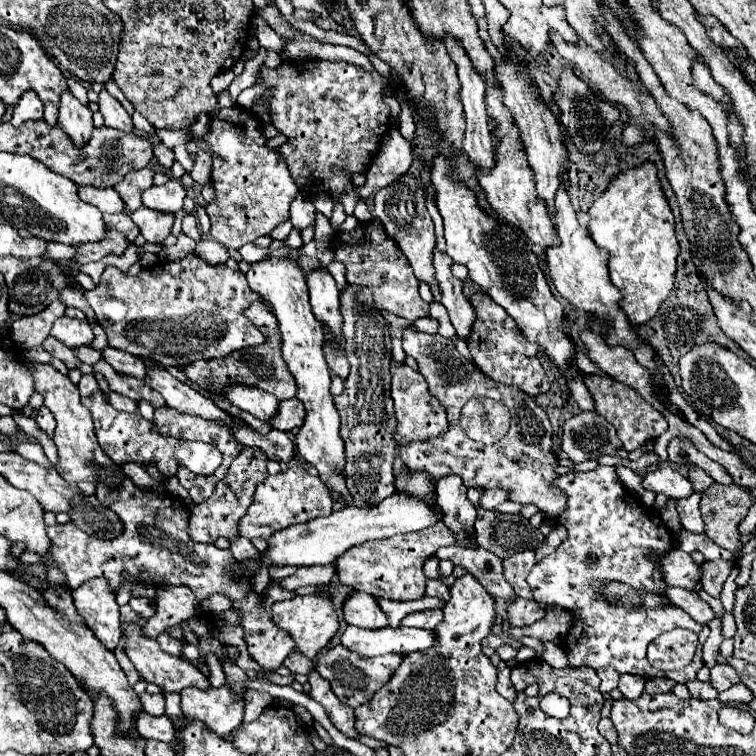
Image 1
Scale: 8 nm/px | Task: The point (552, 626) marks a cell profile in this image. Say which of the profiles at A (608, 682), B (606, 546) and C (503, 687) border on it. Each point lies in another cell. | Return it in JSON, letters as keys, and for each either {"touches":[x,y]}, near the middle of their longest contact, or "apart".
{"A":"apart","B":{"touches":[568,612]},"C":"apart"}

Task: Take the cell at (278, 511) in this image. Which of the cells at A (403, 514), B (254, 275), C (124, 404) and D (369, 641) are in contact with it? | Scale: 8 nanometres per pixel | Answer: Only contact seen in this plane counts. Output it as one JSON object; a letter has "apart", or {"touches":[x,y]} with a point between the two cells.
{"A":{"touches":[302,523]},"B":{"touches":[327,489]},"C":"apart","D":"apart"}

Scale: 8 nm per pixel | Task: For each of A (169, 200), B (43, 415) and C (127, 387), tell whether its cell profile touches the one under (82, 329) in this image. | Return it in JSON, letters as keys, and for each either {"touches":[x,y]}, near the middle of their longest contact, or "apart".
{"A":"apart","B":"apart","C":"apart"}

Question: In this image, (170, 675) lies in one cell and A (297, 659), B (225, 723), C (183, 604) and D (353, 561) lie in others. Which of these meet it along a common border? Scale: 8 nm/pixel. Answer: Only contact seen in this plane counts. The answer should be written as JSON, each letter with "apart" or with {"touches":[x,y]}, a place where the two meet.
{"A":"apart","B":{"touches":[193,687]},"C":{"touches":[148,635]},"D":"apart"}

